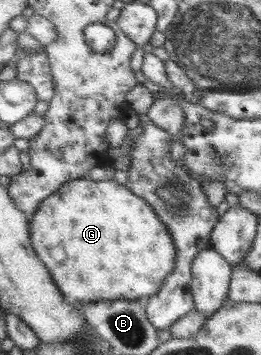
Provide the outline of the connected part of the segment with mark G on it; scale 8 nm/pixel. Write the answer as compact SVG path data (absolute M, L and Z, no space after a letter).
M89 178L68 182L42 201L30 219L30 238L34 250L50 269L62 294L75 303L104 299L145 302L161 290L162 283L176 268L178 249L165 222L158 218L153 206L145 198L118 182Z

